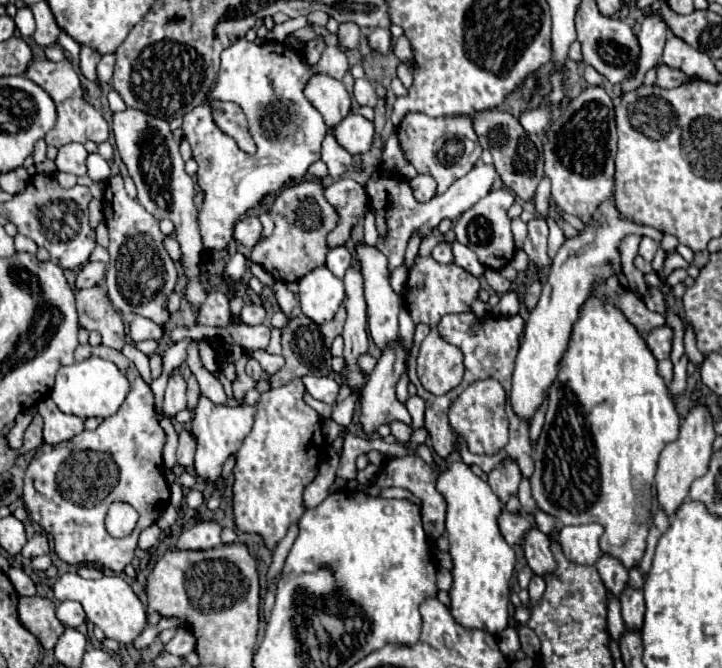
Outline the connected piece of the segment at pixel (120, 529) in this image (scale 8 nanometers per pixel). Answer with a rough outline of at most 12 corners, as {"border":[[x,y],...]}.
{"border":[[113,502],[107,532],[123,538],[133,532],[139,514],[131,504]]}

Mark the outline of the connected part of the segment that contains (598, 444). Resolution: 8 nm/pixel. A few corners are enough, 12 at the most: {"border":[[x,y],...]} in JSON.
{"border":[[603,292],[579,308],[533,500],[643,558],[679,414]]}

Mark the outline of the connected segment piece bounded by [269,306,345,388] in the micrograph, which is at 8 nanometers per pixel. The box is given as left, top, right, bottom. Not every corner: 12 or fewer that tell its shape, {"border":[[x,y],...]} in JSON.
{"border":[[345,306],[311,334],[297,316],[281,330],[285,366],[271,388],[331,372],[331,342],[343,332]]}

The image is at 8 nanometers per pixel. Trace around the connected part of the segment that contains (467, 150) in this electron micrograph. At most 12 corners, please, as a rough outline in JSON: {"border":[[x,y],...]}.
{"border":[[407,114],[397,136],[437,194],[481,156],[469,116]]}

